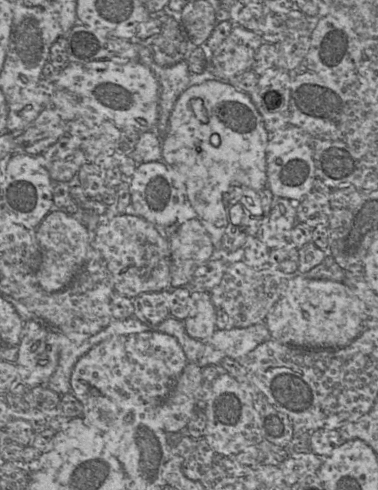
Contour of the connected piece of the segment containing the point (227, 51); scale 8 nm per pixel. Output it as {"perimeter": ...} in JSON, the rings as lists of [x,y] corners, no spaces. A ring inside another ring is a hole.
{"perimeter":[[[234,24],[228,37],[210,52],[205,70],[222,78],[222,81],[229,81],[252,68],[255,54],[263,43],[258,33]]]}

